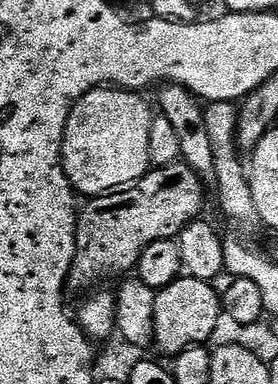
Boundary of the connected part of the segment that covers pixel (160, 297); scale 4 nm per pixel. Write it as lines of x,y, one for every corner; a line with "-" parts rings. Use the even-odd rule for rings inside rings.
184,276
175,279
167,288
156,291
154,296
154,332
153,342
155,346
168,356
181,354
187,348
200,346
208,343
208,338
217,330
217,321
222,321
223,311
218,291
213,291
214,287
203,280
186,278

